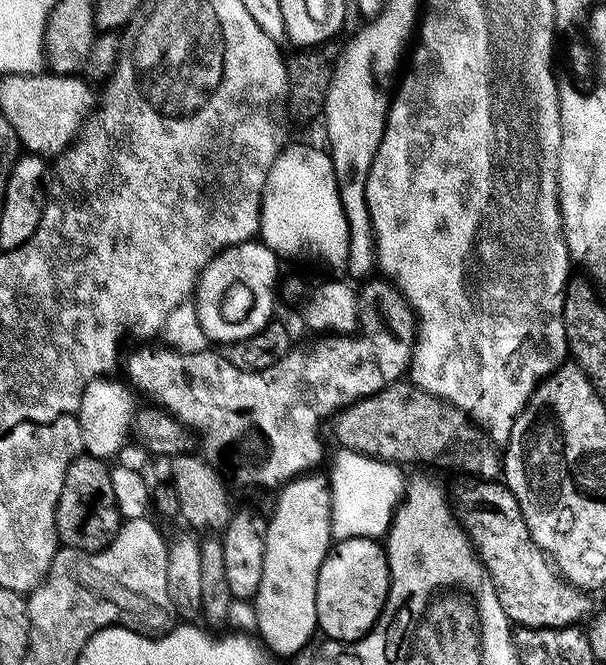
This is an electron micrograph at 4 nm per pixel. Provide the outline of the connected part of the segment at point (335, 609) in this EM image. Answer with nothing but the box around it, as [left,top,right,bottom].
[316,536,390,640]

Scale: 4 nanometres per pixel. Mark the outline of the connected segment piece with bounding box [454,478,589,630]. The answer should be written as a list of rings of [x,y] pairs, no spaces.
[[[472,478],[467,482],[469,484],[457,490],[456,500],[454,496],[456,518],[488,572],[509,621],[535,630],[579,625],[579,620],[589,615],[589,593],[569,584],[556,571],[548,555],[536,545],[512,491],[496,480]]]

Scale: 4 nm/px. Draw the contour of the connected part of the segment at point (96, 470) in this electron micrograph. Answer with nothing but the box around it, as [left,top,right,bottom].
[56,454,122,552]

